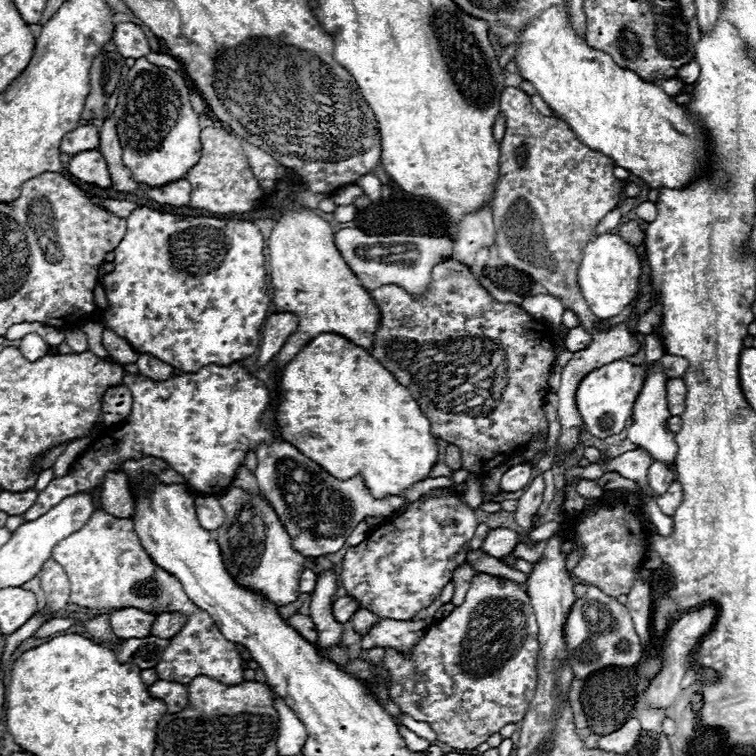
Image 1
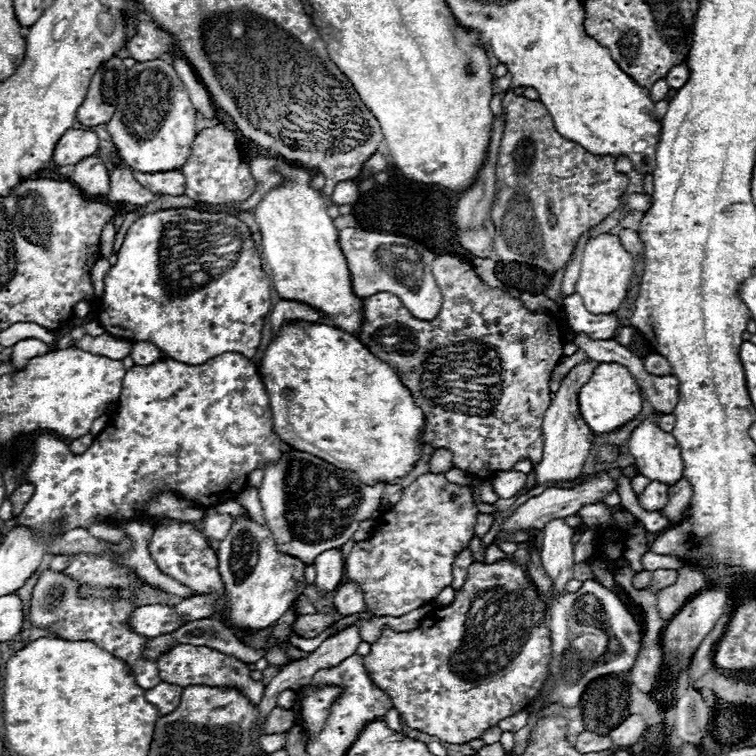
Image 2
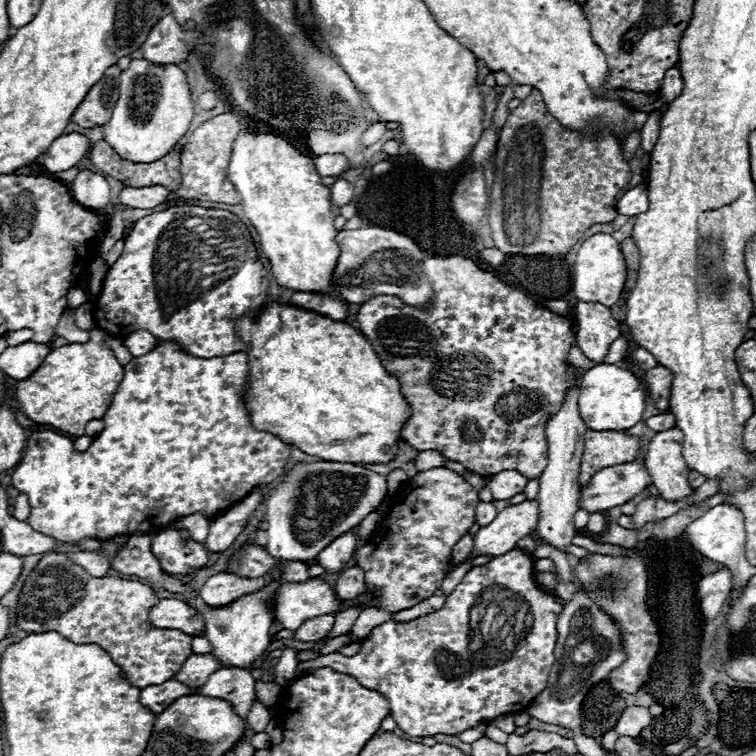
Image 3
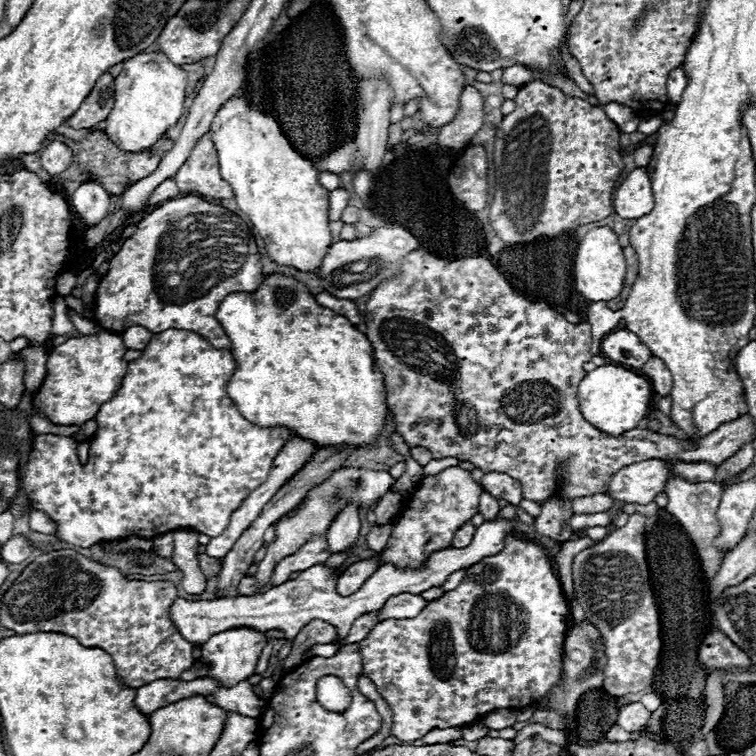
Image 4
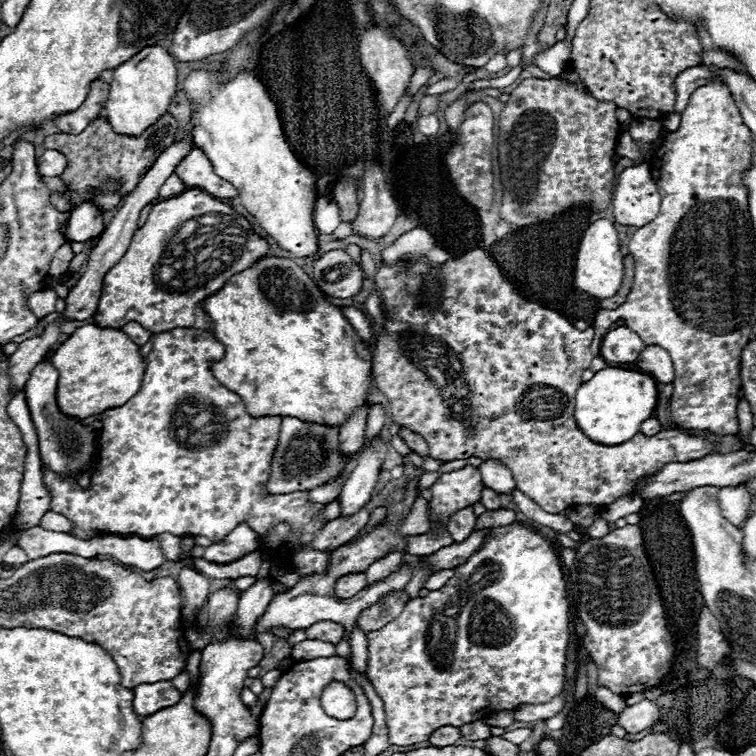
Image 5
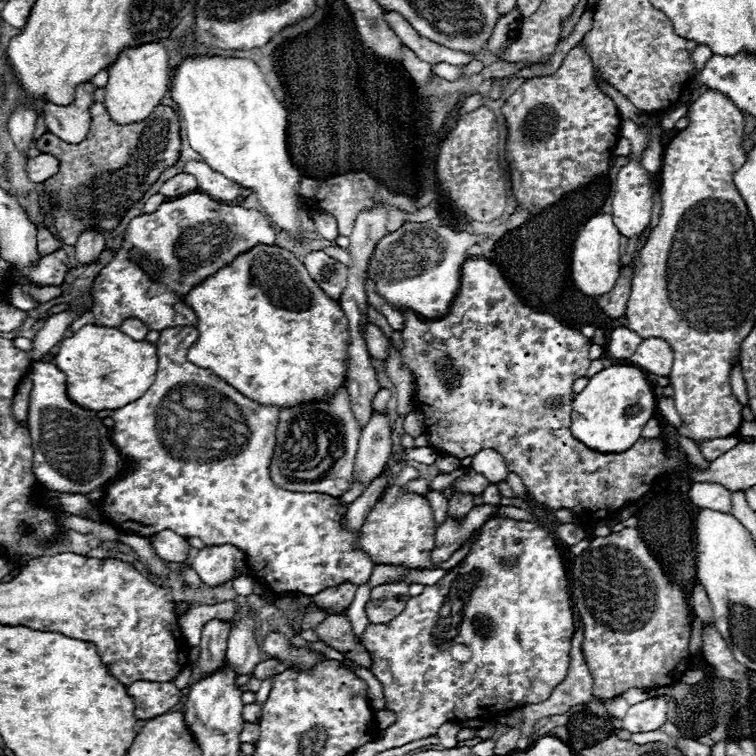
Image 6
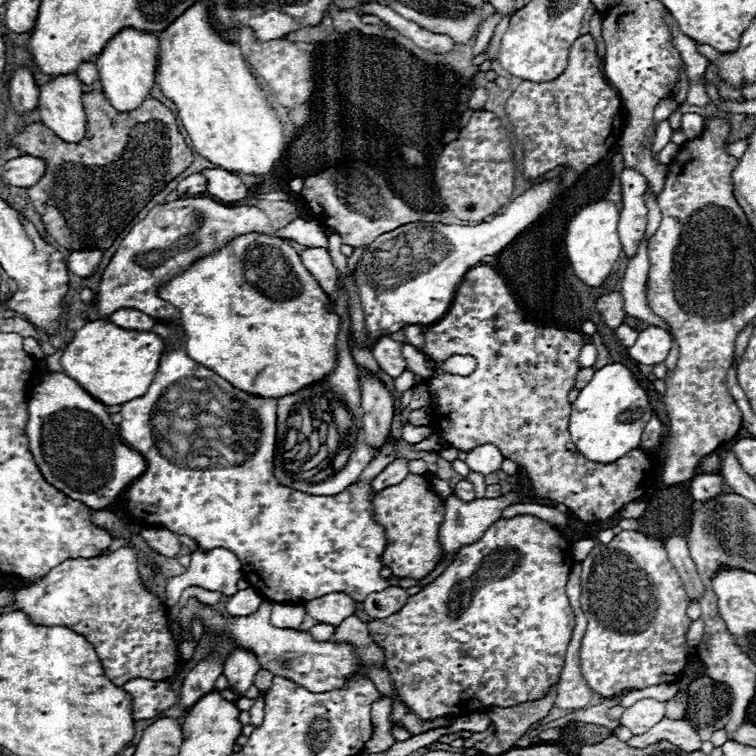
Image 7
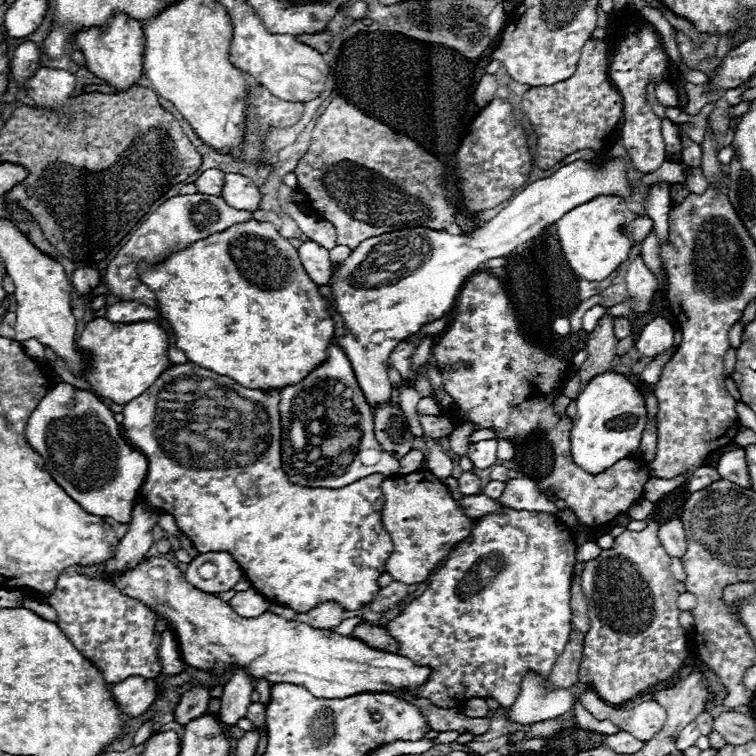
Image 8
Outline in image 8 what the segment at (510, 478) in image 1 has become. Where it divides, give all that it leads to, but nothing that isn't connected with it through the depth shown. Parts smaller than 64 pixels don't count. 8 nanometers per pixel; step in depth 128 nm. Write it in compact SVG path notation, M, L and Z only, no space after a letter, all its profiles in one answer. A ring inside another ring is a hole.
M482 440L476 444L470 444L468 448L468 458L474 464L474 468L490 468L492 464L498 462L496 458L496 440Z

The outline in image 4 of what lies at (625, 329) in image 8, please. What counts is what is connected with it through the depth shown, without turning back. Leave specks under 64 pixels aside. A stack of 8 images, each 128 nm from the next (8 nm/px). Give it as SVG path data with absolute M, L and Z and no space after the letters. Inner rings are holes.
M616 330L602 340L602 354L612 362L620 362L624 366L642 368L652 352L640 342L640 338L628 330Z

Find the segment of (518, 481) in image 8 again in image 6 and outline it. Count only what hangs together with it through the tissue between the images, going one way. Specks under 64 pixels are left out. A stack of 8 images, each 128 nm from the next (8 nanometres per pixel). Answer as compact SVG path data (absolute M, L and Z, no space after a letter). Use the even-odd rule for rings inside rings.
M476 506L462 524L456 524L446 518L446 522L436 530L436 548L430 552L430 560L434 564L432 568L438 568L442 562L446 562L452 552L456 552L470 538L470 534L486 522L488 514L492 514L494 510L498 510L498 506Z

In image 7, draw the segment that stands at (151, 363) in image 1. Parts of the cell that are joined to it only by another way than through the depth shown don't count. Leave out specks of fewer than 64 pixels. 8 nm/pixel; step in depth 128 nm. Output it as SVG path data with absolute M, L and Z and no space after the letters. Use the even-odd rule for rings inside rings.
M116 310L116 314L112 314L110 322L114 322L116 326L120 326L124 330L140 330L140 332L150 332L152 326L156 324L146 314L140 314L140 310Z

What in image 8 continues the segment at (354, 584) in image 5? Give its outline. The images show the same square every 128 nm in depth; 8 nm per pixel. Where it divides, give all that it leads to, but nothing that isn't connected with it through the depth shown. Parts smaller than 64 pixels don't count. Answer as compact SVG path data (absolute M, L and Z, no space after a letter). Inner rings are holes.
M322 602L318 604L316 608L308 610L308 616L310 616L310 626L312 628L322 628L322 630L330 630L332 626L338 626L344 618L344 608L336 602Z

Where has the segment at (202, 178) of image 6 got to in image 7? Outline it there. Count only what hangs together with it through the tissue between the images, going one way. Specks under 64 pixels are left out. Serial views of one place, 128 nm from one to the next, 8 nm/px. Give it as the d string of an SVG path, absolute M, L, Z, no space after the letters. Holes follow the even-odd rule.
M206 168L200 174L206 176L206 184L208 184L208 194L214 198L220 198L224 202L238 202L242 198L246 198L248 190L242 184L240 176L226 172L222 168Z

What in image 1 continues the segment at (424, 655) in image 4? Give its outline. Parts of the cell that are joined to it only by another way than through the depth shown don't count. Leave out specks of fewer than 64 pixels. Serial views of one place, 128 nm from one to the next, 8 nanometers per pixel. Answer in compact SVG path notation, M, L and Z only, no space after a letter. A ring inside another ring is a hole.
M476 574L464 604L456 606L448 618L434 622L408 656L386 648L382 662L390 670L388 694L404 714L418 722L428 722L440 742L452 748L472 750L486 742L490 734L500 732L502 726L524 718L538 678L536 662L540 644L536 634L538 624L524 586L498 576Z

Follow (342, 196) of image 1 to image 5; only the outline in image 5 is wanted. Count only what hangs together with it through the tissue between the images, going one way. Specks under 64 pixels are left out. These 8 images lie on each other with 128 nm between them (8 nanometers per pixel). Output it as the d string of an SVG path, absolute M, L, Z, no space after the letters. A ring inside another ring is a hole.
M318 198L316 202L316 210L314 210L314 222L316 228L322 234L332 234L336 230L336 226L340 224L340 208L336 202L332 202L332 198Z

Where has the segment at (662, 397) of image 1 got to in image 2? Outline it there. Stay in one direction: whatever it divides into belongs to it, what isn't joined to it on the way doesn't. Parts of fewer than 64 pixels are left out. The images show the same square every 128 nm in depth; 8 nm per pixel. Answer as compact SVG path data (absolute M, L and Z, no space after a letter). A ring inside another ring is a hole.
M652 412L646 420L642 420L632 430L628 448L640 474L670 486L682 478L680 446L670 432L664 432L658 426L658 420L658 412Z

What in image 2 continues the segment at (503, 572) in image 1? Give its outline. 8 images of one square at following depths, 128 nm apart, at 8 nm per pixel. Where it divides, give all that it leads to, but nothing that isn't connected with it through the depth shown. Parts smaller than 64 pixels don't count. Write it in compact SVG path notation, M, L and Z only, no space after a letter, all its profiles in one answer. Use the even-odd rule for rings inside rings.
M472 538L472 542L470 542L470 552L472 552L472 562L486 564L486 562L484 562L484 552L486 552L486 548L482 546L482 542L480 542L478 538Z

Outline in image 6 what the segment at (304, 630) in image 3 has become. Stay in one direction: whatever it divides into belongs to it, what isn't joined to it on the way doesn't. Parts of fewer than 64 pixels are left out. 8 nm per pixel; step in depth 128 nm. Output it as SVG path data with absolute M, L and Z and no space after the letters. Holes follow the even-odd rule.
M328 616L322 624L318 624L314 628L314 632L324 644L342 652L346 658L354 660L358 666L362 666L362 668L372 666L370 654L364 650L362 644L356 642L350 620L346 616Z

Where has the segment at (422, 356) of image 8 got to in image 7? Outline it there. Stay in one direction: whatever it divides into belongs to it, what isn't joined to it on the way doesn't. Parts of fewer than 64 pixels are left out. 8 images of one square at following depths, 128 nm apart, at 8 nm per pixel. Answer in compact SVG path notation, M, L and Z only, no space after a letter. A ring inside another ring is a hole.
M404 370L396 380L394 380L394 390L404 394L406 390L410 390L414 386L414 374L410 370Z

